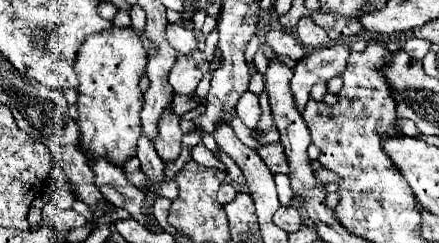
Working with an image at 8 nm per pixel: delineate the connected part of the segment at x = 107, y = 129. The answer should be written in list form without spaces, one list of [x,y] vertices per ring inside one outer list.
[[[114,26],[110,32],[90,34],[76,52],[74,72],[78,76],[78,126],[86,152],[100,154],[106,160],[124,162],[136,154],[136,142],[142,134],[140,110],[142,92],[138,88],[146,68],[146,50],[134,28]]]

